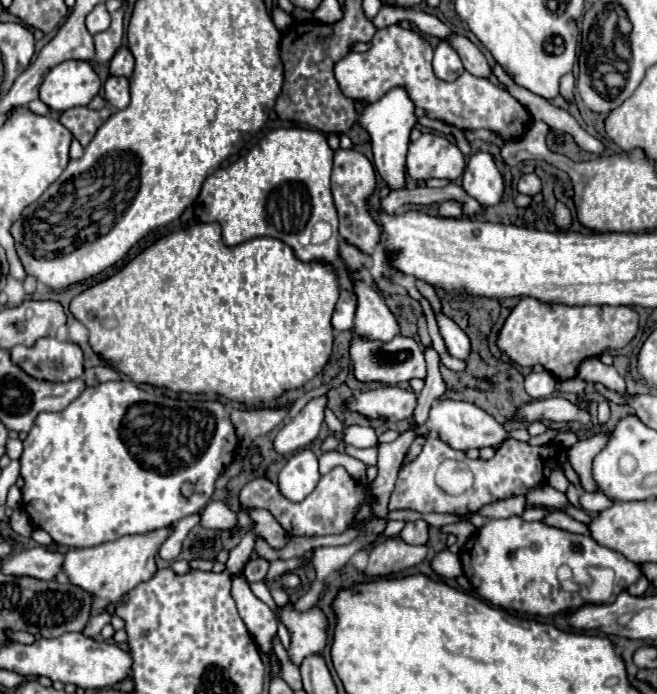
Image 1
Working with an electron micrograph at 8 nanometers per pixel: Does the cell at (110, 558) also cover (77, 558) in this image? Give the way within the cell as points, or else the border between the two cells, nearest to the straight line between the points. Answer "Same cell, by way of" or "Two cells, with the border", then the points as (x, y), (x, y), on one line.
Same cell, by way of (81, 573)

